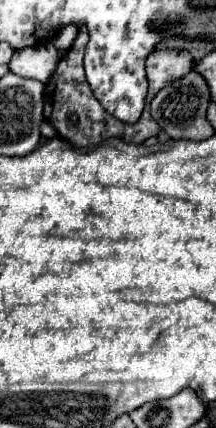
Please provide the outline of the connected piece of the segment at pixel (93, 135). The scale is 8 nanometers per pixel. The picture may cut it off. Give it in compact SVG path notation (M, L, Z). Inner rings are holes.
M81 24L73 46L63 54L55 74L45 84L45 120L57 130L59 138L63 138L79 148L99 146L103 140L109 140L109 138L121 138L123 142L129 142L129 144L143 144L147 138L157 136L161 128L151 118L149 106L145 106L137 124L125 124L125 122L113 118L109 112L105 112L103 106L97 102L97 98L93 96L93 92L89 88L89 82L85 80L85 70L83 70L83 54L85 54L87 42L89 42L89 32L87 32L85 24ZM69 114L77 116L77 124L71 124Z

